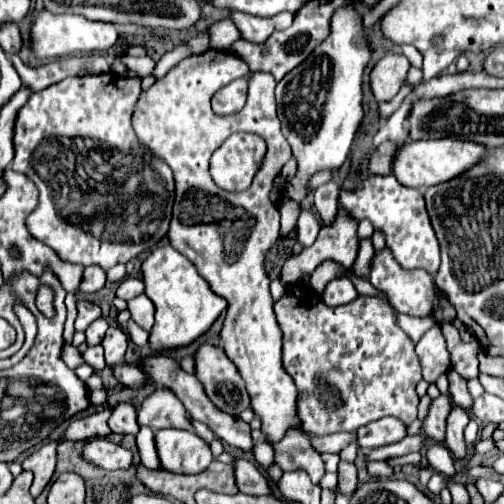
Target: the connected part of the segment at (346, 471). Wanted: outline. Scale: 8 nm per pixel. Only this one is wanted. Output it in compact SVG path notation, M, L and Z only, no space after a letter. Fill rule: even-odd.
M340 461L340 465L338 465L338 489L344 495L352 495L352 491L356 487L358 487L358 479L356 479L356 467L354 467L354 463Z

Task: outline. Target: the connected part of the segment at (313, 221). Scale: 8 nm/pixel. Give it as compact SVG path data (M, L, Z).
M302 211L298 217L298 225L296 225L298 243L302 247L310 247L316 239L318 231L320 231L320 221L316 219L316 215L312 211Z

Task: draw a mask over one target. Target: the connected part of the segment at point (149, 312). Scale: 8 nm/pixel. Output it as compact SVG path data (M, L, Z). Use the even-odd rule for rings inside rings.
M142 293L128 301L128 311L132 313L132 319L144 329L150 331L154 325L154 305L152 301Z

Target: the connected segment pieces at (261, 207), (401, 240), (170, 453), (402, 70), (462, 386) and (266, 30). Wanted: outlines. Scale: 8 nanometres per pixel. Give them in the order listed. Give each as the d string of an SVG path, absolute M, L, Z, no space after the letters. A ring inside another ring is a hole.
M208 49L206 53L186 57L150 89L142 91L138 103L134 105L132 127L140 143L144 143L154 155L162 157L174 171L176 203L168 231L170 243L196 265L198 273L208 281L212 291L228 301L228 313L220 339L226 355L238 367L246 383L250 407L262 423L264 439L276 445L288 429L302 429L296 405L298 391L282 367L282 331L274 317L268 289L270 279L264 271L264 257L280 237L280 213L270 203L268 193L274 175L292 157L292 153L276 117L276 81L272 75L256 71L260 75L254 75L250 83L258 83L258 89L254 93L248 91L246 105L238 113L216 115L212 111L212 95L246 73L250 73L248 65L228 51ZM234 131L252 131L264 137L268 147L266 155L252 185L244 193L212 193L220 189L208 175L210 155Z
M370 175L370 179L360 181L354 191L340 191L338 207L344 209L354 221L368 219L374 225L374 231L382 231L386 237L386 247L392 251L402 269L424 269L430 275L436 275L440 267L440 249L422 193L424 189L404 187L394 175Z
M156 431L156 451L162 469L172 473L200 473L214 459L208 443L194 431Z
M388 53L370 71L370 89L376 101L390 101L406 81L408 59L402 53Z
M454 369L448 371L448 379L450 379L450 395L452 395L454 403L456 403L460 409L464 409L464 411L470 413L472 407L474 407L474 399L472 399L472 395L470 395L468 387L466 387L466 379L462 379Z
M230 11L230 19L240 31L240 37L250 43L264 43L264 39L268 39L272 31L292 25L292 13L280 13L264 19L264 17L254 17L240 11Z

